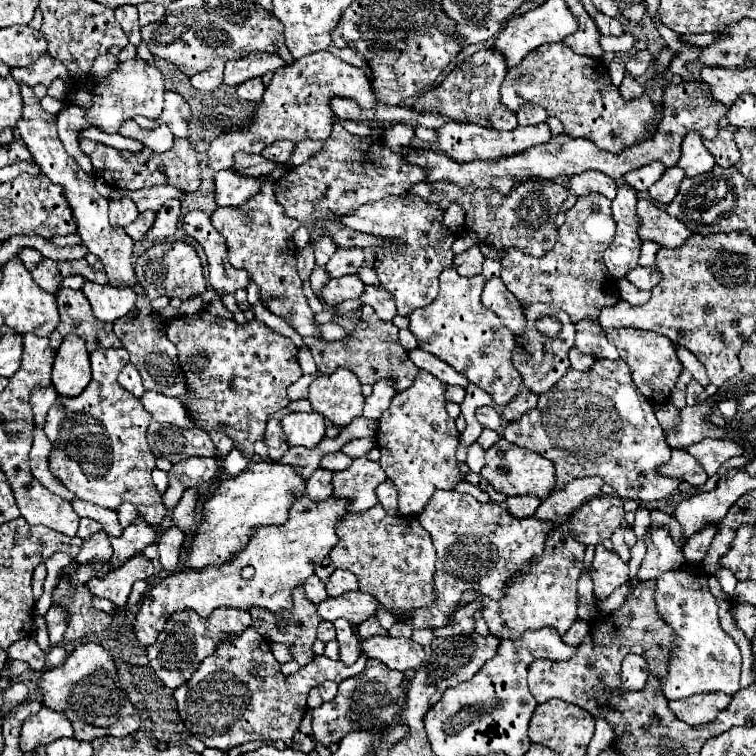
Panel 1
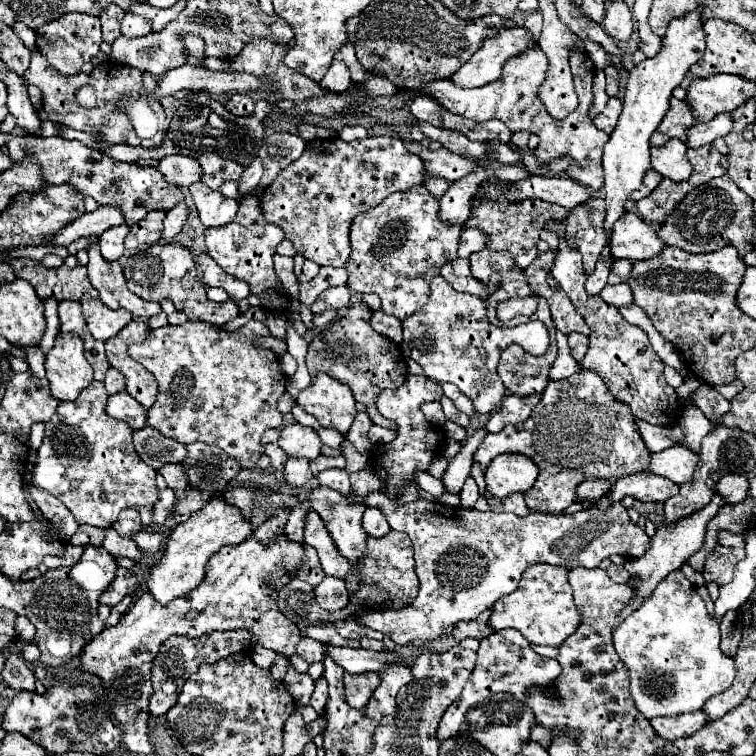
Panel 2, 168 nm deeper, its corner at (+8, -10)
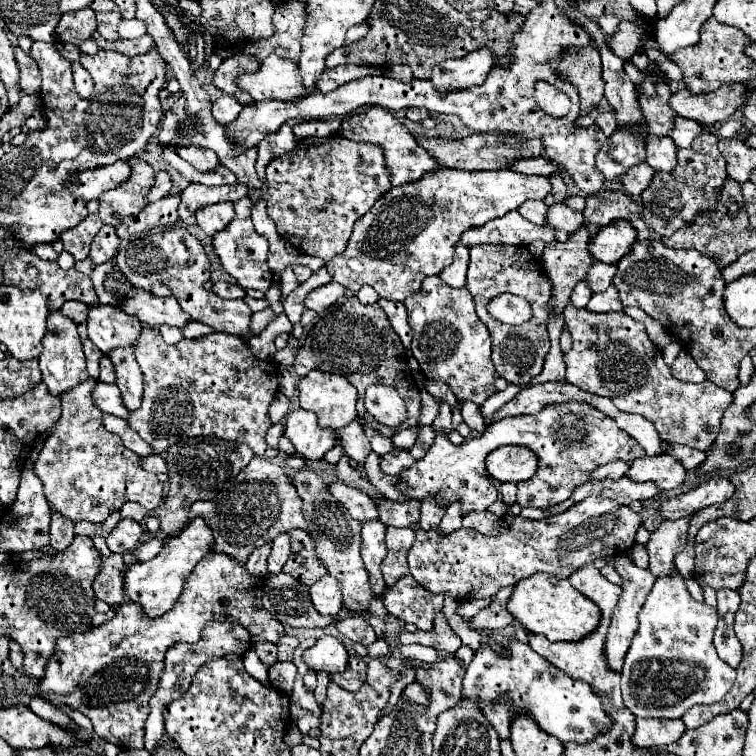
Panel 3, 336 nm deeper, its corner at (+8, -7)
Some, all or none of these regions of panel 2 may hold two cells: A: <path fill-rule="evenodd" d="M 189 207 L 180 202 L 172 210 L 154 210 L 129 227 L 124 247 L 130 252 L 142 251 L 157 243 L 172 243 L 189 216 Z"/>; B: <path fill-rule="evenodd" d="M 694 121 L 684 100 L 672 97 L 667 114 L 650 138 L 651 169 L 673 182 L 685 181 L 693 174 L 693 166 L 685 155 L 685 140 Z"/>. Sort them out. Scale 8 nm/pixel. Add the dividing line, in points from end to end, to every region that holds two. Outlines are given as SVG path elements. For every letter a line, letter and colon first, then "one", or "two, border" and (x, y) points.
A: two, border (166, 211), (161, 231), (161, 241)
B: two, border (684, 141), (678, 137), (671, 137), (662, 145), (650, 147)

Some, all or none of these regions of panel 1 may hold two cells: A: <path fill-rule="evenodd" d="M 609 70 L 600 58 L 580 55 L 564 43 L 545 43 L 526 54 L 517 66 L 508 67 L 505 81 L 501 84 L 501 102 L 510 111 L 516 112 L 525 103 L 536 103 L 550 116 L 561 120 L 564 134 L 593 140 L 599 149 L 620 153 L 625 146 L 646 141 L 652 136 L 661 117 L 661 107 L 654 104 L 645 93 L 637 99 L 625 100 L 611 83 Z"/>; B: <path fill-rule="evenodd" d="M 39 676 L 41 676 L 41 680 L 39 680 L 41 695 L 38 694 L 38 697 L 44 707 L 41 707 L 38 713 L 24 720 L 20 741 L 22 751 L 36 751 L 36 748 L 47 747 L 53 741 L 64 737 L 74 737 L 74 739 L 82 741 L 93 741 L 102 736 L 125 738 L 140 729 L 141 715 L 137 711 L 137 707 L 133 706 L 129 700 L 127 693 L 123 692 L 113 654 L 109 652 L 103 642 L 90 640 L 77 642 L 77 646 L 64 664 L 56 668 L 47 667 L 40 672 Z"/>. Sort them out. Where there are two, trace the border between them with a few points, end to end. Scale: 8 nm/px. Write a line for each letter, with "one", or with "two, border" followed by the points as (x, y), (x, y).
A: one
B: two, border (44, 707), (48, 706), (54, 710), (61, 711), (69, 720), (74, 736)

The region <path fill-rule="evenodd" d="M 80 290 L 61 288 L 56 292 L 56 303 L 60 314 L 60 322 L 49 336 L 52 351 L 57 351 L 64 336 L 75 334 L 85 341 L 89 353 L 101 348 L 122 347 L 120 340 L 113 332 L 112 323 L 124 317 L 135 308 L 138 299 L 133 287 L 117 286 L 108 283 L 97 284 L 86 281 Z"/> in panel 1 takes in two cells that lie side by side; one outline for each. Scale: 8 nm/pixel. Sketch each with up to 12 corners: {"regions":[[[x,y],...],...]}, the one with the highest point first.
{"regions":[[[86,281],[93,315],[114,323],[135,308],[133,287]],[[81,290],[56,292],[60,322],[49,336],[57,351],[75,334],[89,353],[122,347],[112,323],[93,315]]]}

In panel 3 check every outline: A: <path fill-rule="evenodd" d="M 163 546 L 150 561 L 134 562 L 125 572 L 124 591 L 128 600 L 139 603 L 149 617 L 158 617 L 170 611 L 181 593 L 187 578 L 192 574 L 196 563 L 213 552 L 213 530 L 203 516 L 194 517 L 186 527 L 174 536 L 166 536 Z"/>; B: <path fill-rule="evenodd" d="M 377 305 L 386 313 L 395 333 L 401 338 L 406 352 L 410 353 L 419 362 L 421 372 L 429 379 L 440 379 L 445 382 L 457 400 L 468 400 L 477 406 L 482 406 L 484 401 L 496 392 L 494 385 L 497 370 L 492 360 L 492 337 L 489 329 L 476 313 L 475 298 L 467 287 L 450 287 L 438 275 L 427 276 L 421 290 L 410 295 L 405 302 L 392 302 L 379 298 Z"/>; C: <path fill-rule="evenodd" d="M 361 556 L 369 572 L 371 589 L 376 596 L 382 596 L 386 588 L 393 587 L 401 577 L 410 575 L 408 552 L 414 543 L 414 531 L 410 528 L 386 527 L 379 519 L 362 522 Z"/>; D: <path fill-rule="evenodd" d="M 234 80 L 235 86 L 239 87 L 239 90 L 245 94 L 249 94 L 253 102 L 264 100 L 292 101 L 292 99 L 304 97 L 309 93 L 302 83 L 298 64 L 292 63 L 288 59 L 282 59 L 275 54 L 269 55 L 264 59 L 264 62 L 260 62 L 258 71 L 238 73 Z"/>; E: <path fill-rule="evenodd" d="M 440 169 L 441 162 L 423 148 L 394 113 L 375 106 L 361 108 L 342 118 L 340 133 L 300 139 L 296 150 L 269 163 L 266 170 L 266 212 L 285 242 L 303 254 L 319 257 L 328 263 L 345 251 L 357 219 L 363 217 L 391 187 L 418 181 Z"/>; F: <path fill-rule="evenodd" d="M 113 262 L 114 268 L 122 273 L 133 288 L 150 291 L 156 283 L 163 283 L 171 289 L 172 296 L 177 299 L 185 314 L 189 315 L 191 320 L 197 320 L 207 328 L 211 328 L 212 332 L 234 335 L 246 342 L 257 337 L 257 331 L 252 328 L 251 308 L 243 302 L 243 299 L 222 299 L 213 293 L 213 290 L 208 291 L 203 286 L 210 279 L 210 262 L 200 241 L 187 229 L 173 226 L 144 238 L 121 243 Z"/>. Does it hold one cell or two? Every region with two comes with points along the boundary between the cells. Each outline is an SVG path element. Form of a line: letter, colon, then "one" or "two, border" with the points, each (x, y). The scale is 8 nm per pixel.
A: one
B: two, border (404, 302), (407, 322), (412, 332), (409, 346), (410, 352)
C: two, border (387, 527), (384, 536), (386, 554), (379, 565), (386, 587)
D: one
E: two, border (338, 133), (354, 141), (377, 144), (383, 150), (384, 161), (393, 185)
F: one

